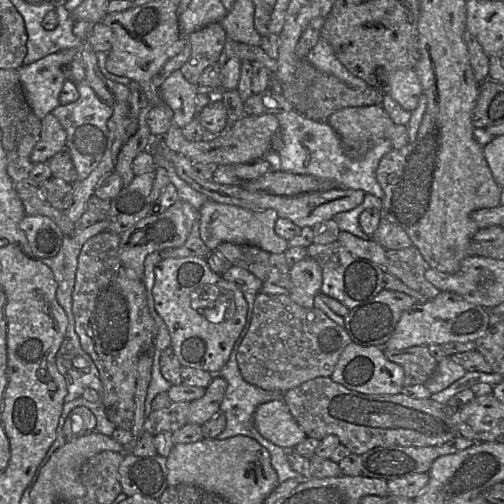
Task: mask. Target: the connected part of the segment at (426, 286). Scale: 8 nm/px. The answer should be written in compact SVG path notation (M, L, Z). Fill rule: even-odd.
M415 246L400 250L387 250L386 256L385 271L399 278L408 287L427 296L429 300L435 298L441 292L425 278L425 272L430 266Z

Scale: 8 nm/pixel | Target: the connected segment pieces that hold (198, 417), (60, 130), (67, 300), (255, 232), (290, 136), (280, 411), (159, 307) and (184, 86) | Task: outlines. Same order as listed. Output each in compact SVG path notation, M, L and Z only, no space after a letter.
M214 376L206 387L205 394L189 404L187 421L191 424L203 425L220 413L220 405L227 389L227 381Z
M52 114L41 119L40 140L34 146L30 159L35 163L48 161L66 145L66 131Z
M103 220L97 221L83 230L77 230L73 235L64 235L58 254L41 259L42 263L53 272L57 282L56 298L67 317L72 317L73 313L73 290L81 248L88 239L108 230L109 224L107 220Z
M209 199L199 209L200 237L212 251L219 244L229 242L255 245L270 253L283 253L288 248L288 241L278 236L274 230L278 217L273 209L252 210Z
M295 110L281 112L276 116L279 121L282 139L282 148L278 152L281 162L281 171L331 179L338 186L338 188L335 189L360 189L382 200L384 192L377 181L376 170L381 158L393 149L390 140L381 139L372 146L361 159L351 159L346 155L339 135L327 122L318 122L308 119Z
M283 399L260 404L253 422L261 436L285 450L294 450L307 437Z
M195 256L161 259L154 274L154 306L168 327L181 365L212 374L220 371L246 323L248 306L241 289L213 272L206 259Z
M181 70L174 71L160 86L161 100L172 110L172 123L183 128L199 111L196 104L197 85L186 80Z

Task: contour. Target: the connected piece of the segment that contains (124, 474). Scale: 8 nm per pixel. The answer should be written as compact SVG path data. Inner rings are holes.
M126 453L119 466L122 492L127 496L140 494L158 499L169 486L166 458L160 455L138 457Z

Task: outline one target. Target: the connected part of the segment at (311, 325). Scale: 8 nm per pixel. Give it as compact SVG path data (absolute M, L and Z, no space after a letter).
M256 295L250 327L237 351L237 362L243 379L266 391L286 392L317 377L330 377L345 347L352 342L345 327L339 326L323 311L304 308L292 301L290 295Z

